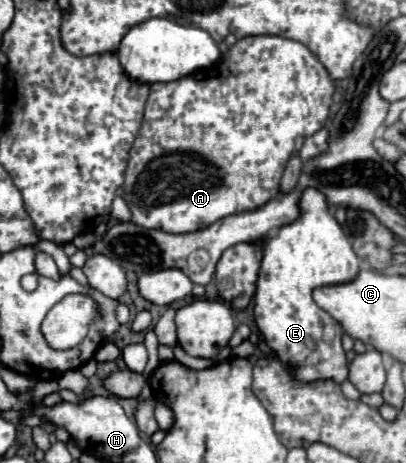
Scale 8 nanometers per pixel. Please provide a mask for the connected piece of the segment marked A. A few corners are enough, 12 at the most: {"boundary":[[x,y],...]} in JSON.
{"boundary":[[306,45],[152,83],[124,201],[190,233],[278,195],[330,115]]}

